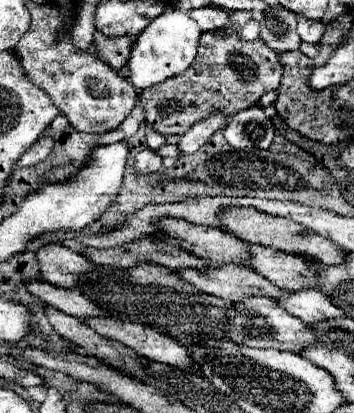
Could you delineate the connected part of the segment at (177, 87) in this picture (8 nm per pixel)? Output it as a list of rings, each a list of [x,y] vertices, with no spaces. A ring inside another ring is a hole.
[[[230,24],[222,30],[212,30],[212,32],[204,32],[200,36],[200,44],[198,44],[198,54],[194,58],[194,62],[178,76],[172,76],[170,80],[164,80],[160,84],[154,84],[146,90],[142,90],[140,94],[140,104],[146,112],[146,122],[158,132],[158,134],[184,134],[194,122],[210,116],[210,112],[226,112],[236,114],[238,110],[250,108],[262,94],[276,90],[280,84],[280,78],[284,74],[284,66],[278,60],[278,54],[266,46],[264,40],[252,40],[246,42],[240,38],[240,28],[236,24]]]

